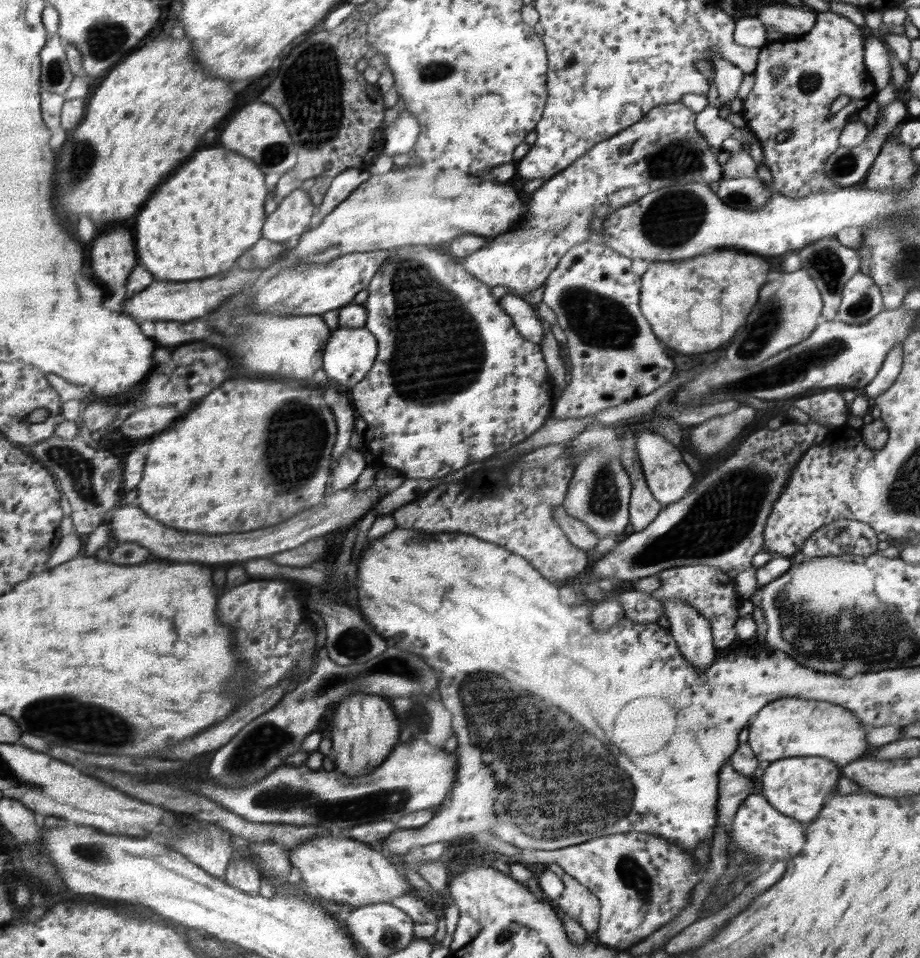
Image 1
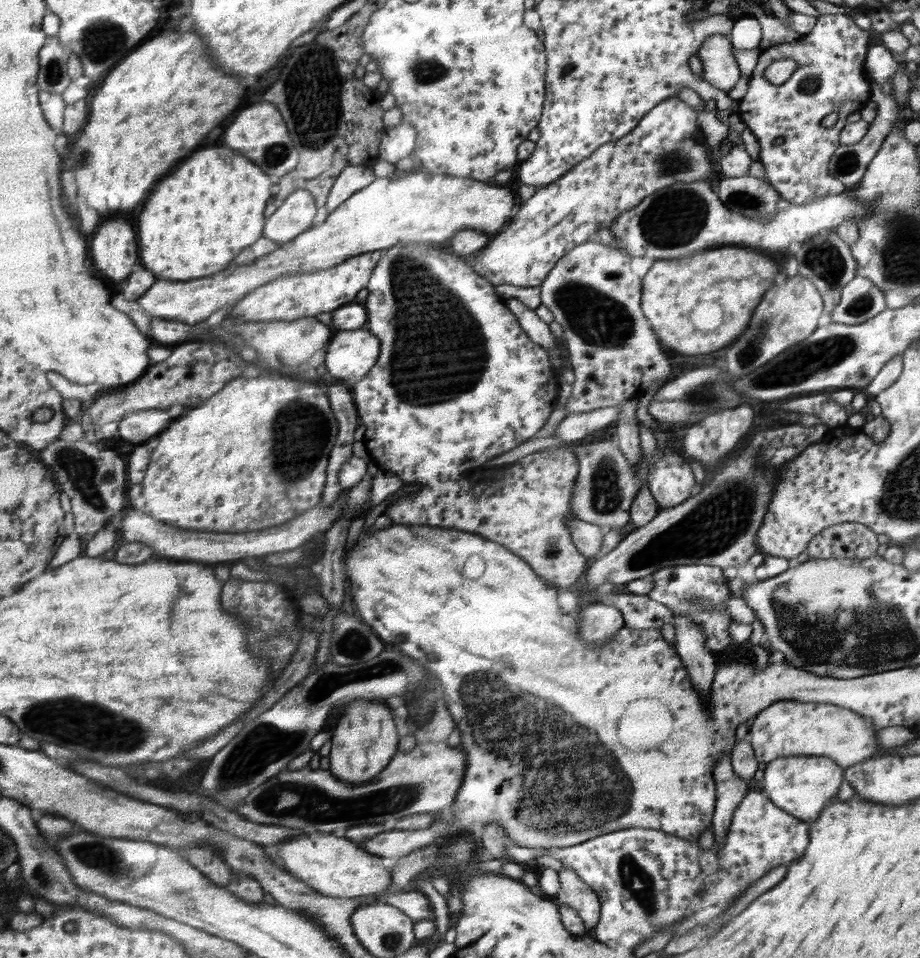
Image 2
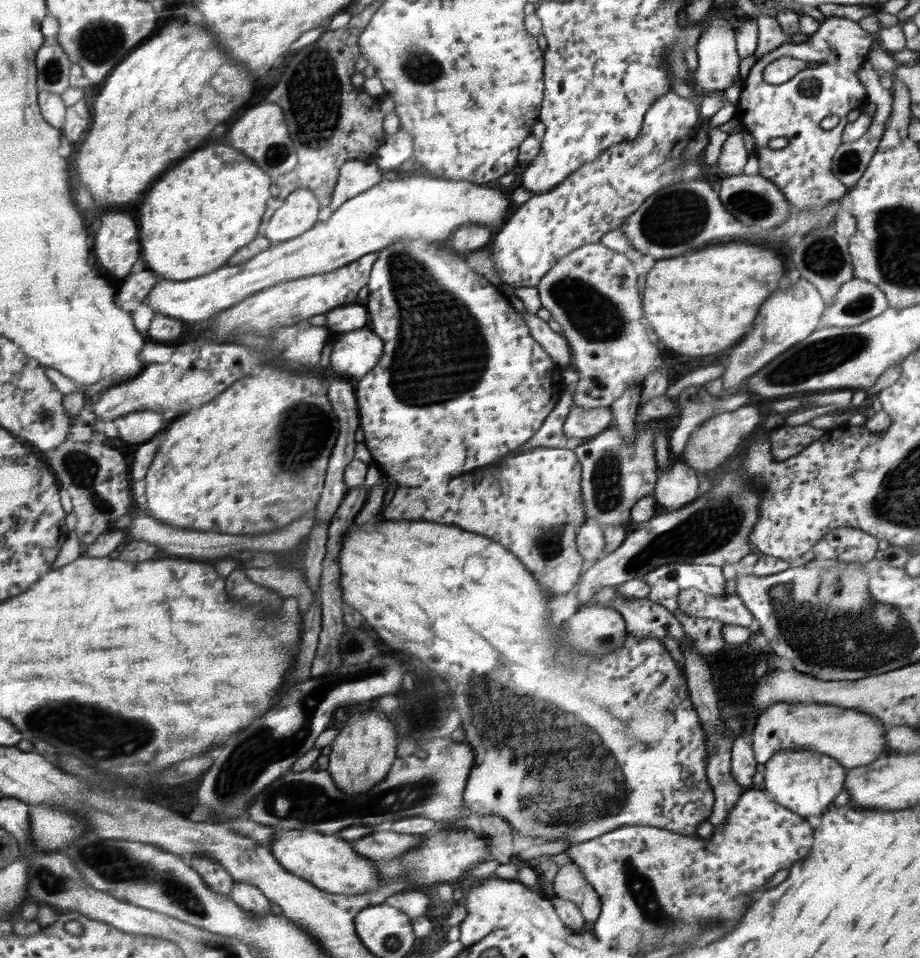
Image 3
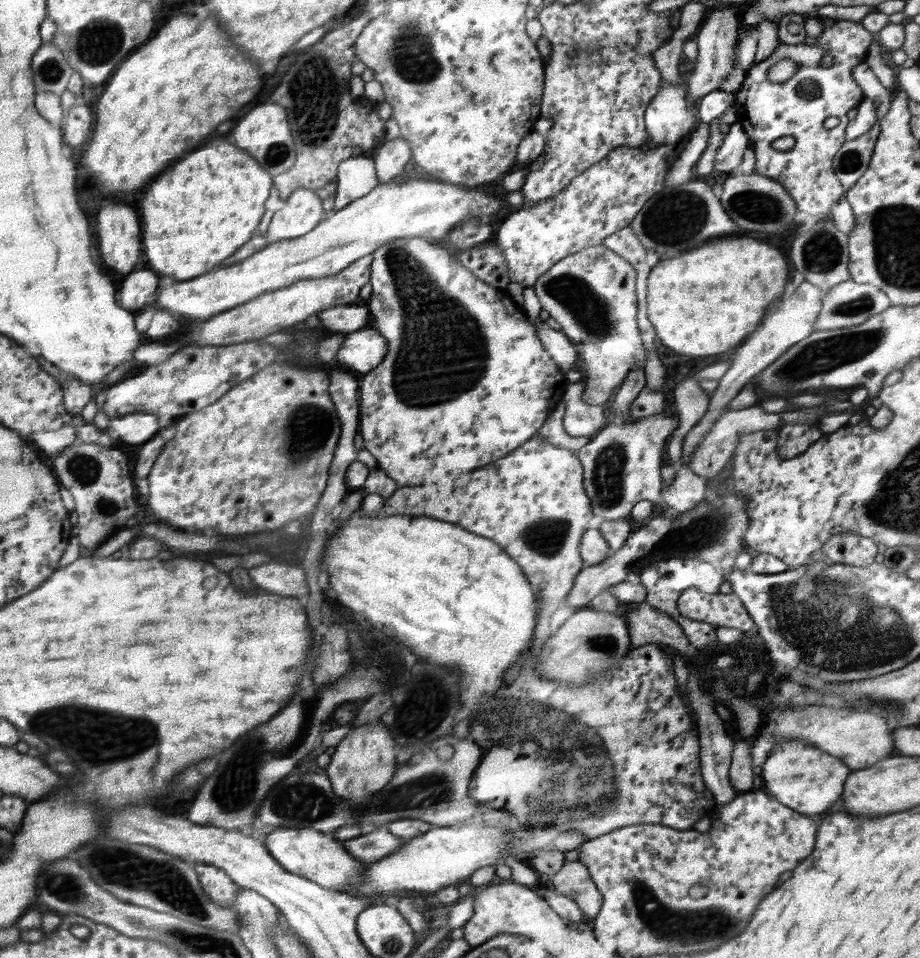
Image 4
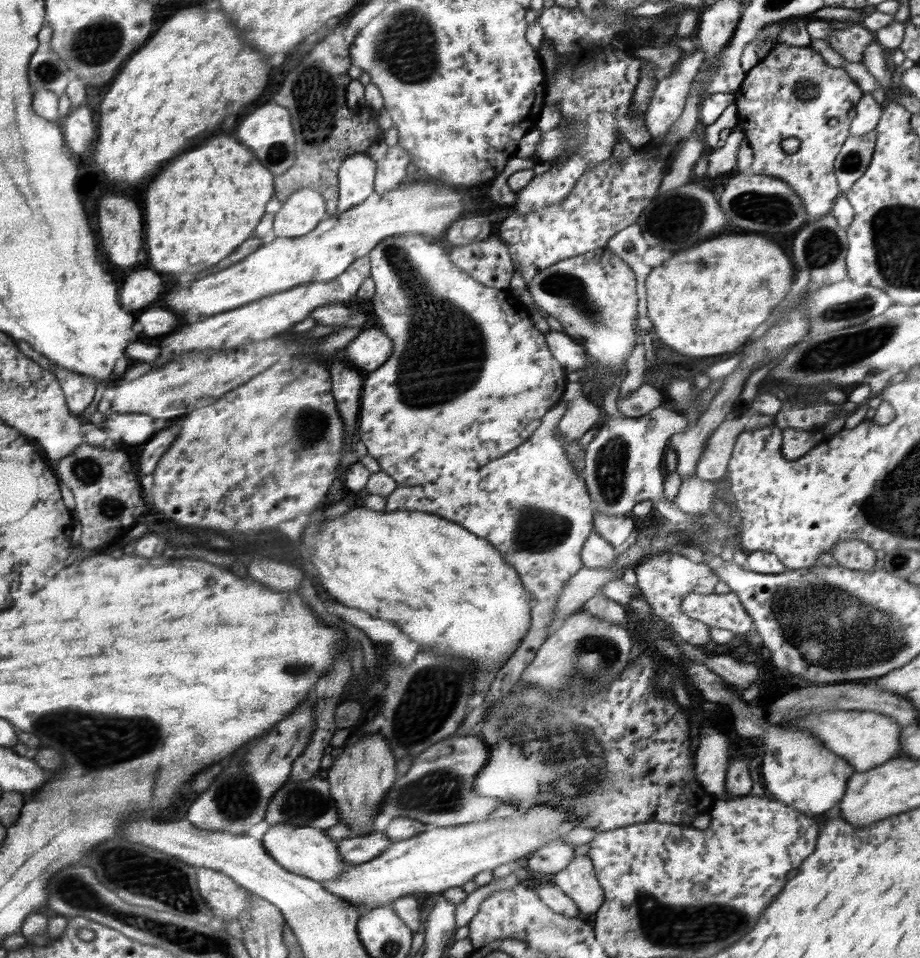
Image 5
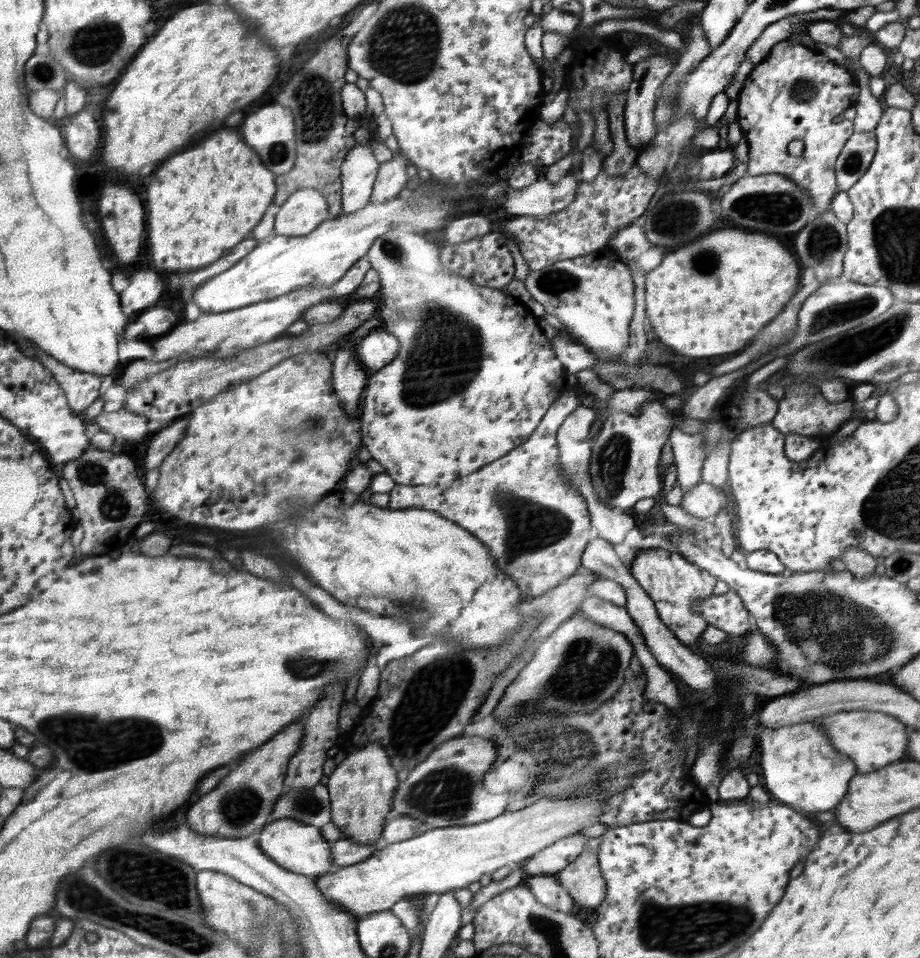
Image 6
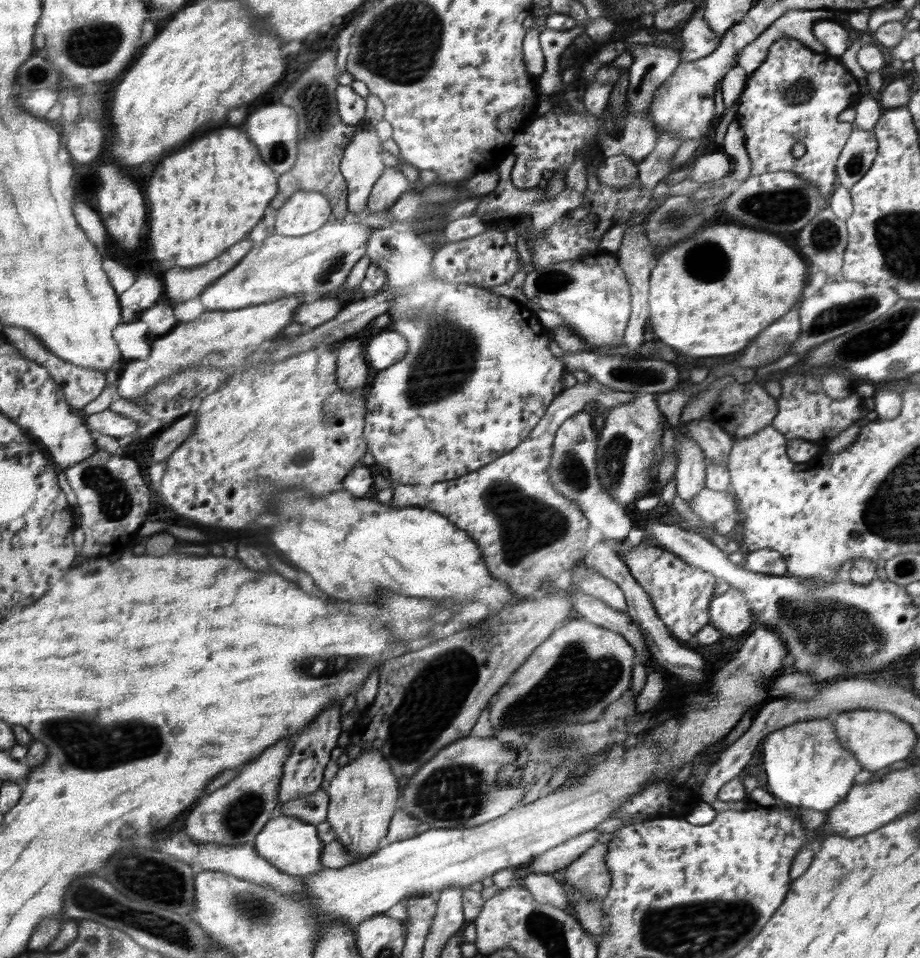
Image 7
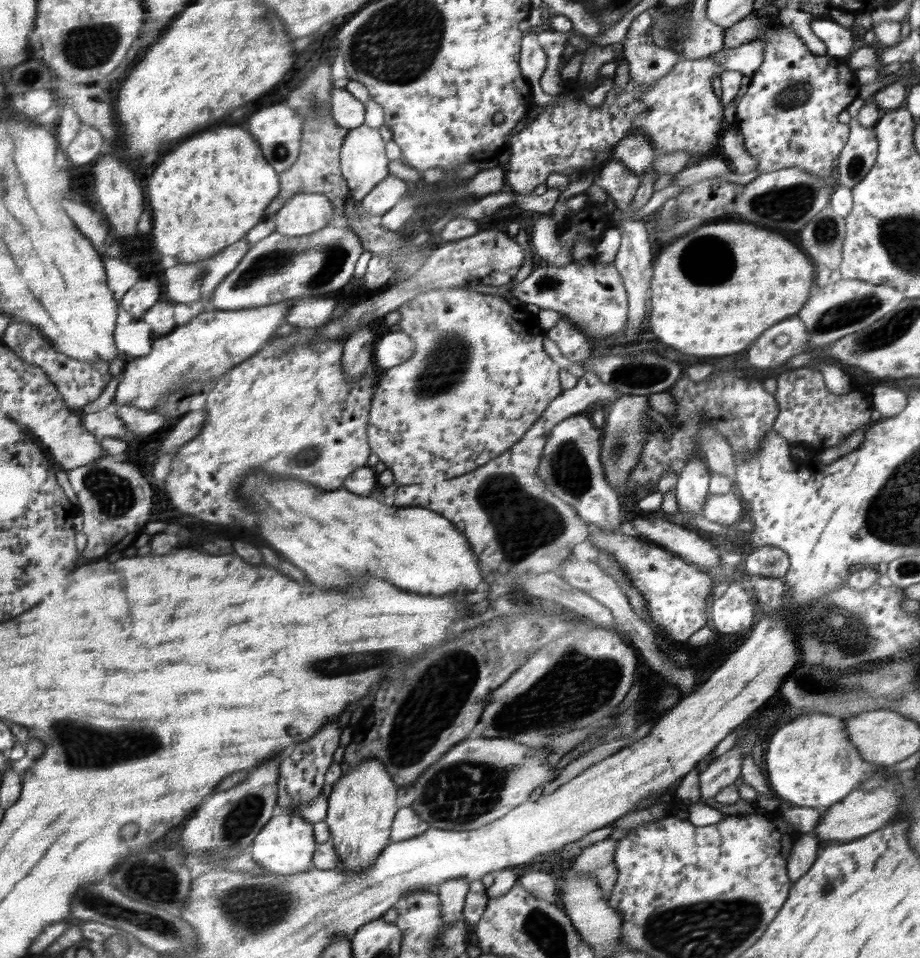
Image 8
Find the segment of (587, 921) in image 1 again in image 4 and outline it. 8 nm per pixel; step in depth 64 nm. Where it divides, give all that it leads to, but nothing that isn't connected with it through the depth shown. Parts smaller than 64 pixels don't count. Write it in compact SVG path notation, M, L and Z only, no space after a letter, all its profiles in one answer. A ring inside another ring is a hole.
M580 860L565 862L552 877L552 886L574 901L583 916L594 920L599 915L600 906L603 906L603 893L591 879L587 864Z

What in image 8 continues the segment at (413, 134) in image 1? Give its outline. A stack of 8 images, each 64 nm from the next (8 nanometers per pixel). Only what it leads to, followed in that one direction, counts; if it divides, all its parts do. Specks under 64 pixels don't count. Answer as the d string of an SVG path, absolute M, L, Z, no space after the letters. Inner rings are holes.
M389 174L379 182L360 202L373 218L372 224L380 220L406 192L406 180Z

